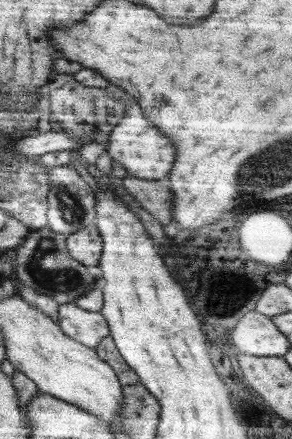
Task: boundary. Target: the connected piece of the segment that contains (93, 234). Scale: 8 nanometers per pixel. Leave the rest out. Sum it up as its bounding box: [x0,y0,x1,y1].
[66,222,102,267]

